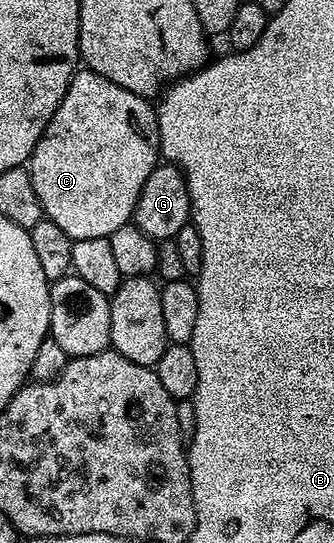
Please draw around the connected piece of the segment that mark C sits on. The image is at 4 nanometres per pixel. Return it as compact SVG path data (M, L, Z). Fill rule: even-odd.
M86 69L76 70L75 76L69 81L69 89L65 89L65 97L61 97L61 105L57 105L57 113L49 121L45 133L37 141L29 160L29 170L33 189L37 189L37 201L41 201L41 209L44 216L53 221L53 225L59 226L73 241L84 239L85 237L109 237L117 229L121 229L125 224L132 222L135 214L135 206L141 197L141 189L145 189L145 181L149 181L149 173L157 166L161 159L159 149L159 120L154 106L151 107L146 98L137 93L129 93L129 89L121 89L121 85L113 85L101 73L93 73Z

